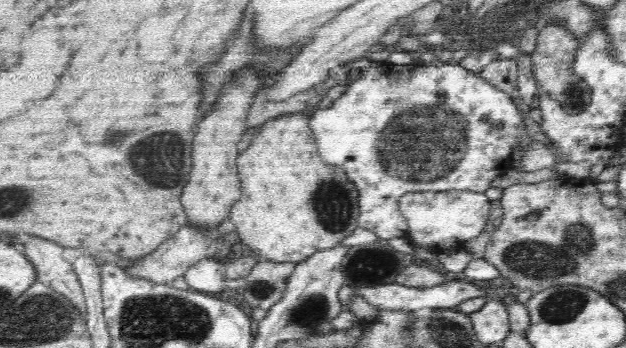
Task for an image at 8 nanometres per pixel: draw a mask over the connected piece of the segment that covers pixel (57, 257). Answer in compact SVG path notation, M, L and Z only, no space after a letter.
M18 235L16 239L24 245L24 255L32 262L37 279L64 295L86 317L83 289L72 264L62 256L64 247L30 235Z

